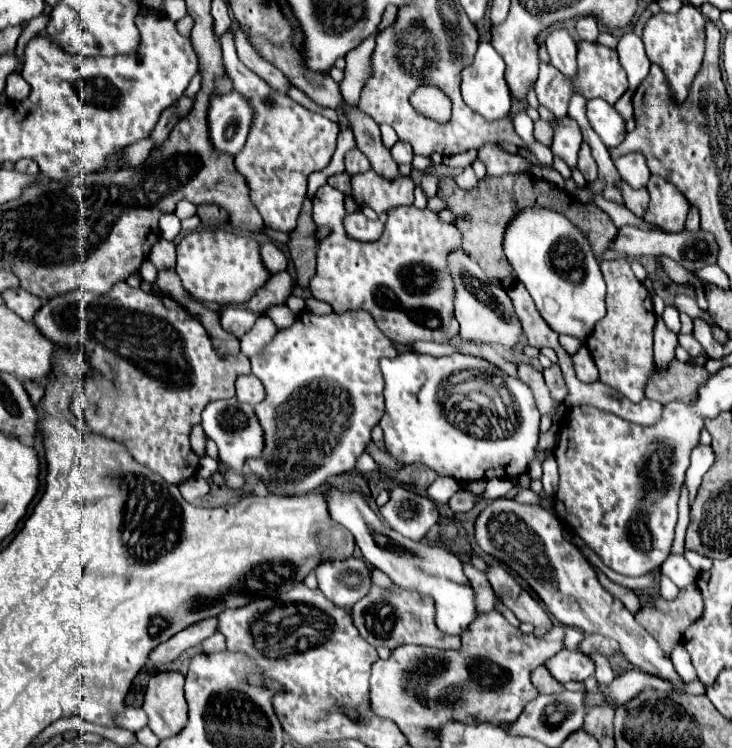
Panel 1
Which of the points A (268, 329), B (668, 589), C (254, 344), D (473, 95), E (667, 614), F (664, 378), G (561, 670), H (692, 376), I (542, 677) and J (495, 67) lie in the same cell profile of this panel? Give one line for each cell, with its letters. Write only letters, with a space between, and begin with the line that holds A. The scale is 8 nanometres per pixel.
A C
B
D J
E
F H
G
I

